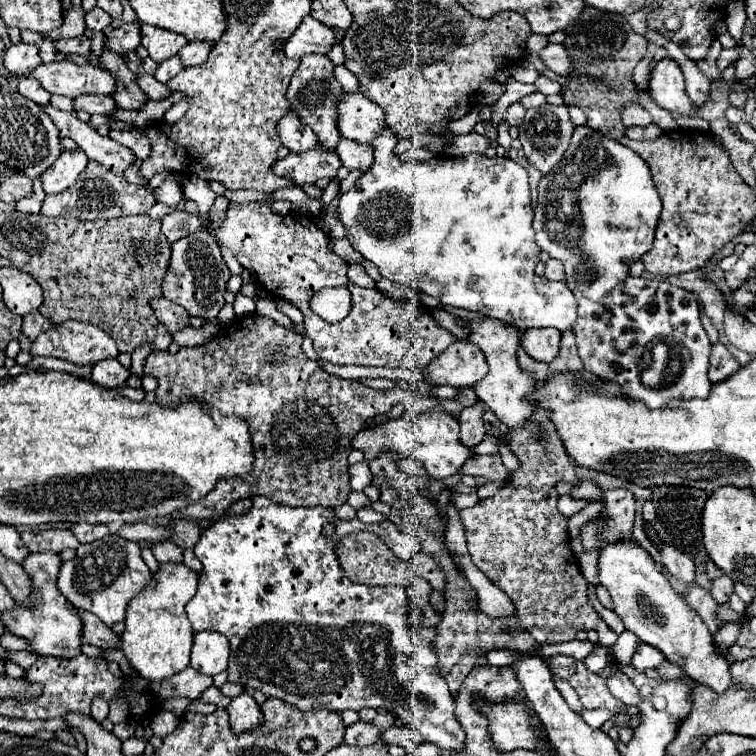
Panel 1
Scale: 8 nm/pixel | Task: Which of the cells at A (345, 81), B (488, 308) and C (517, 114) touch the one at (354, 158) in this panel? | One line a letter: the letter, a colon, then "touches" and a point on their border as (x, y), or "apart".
A: apart
B: touches (373, 157)
C: apart

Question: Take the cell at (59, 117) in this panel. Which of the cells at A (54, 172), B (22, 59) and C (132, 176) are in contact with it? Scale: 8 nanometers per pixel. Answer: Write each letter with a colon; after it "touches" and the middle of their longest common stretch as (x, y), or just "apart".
A: touches (84, 152)
B: apart
C: touches (129, 168)

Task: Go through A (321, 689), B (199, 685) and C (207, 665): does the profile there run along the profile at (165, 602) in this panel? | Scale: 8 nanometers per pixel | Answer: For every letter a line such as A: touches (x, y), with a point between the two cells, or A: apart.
A: touches (189, 600)
B: touches (170, 677)
C: touches (191, 648)

